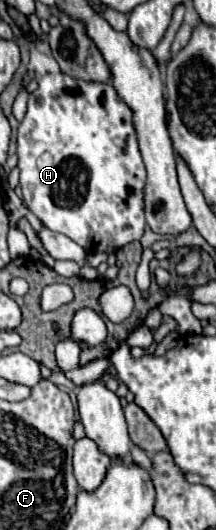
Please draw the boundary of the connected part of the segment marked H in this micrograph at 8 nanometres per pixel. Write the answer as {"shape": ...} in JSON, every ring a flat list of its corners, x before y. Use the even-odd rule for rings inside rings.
{"shape":[[45,33,30,51,28,70,34,71,38,88,28,98,28,112,20,122,16,136,20,188,26,206,46,228,68,236,86,248,88,254,112,254,126,244,140,240,148,226,144,216,146,168,138,148,134,112,130,112,128,104,122,104,122,98,114,92,112,84,66,76,52,56]]}

